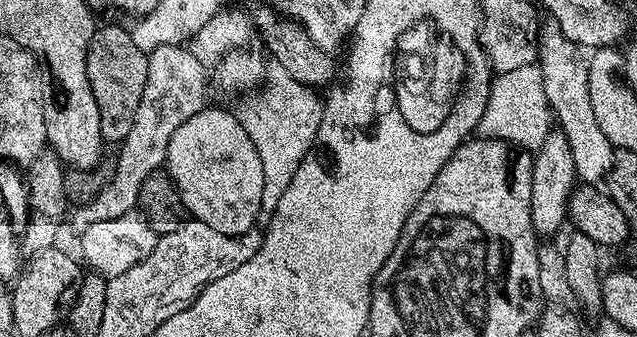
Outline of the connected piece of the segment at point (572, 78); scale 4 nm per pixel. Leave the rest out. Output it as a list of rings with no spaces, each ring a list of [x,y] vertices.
[[[544,21],[539,27],[539,57],[537,65],[544,77],[545,95],[551,106],[551,113],[558,129],[563,131],[573,152],[573,164],[578,181],[583,184],[599,184],[606,179],[615,162],[616,151],[610,140],[597,125],[597,116],[593,116],[593,104],[589,100],[589,64],[591,54],[588,47],[578,46],[557,23]]]

